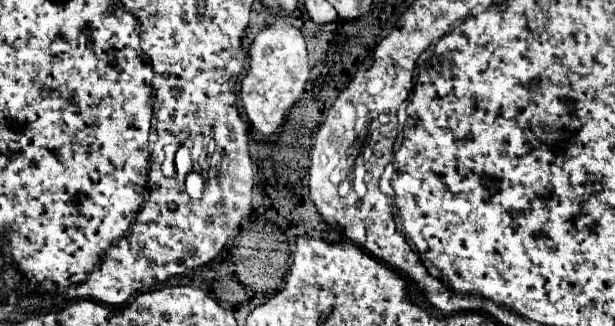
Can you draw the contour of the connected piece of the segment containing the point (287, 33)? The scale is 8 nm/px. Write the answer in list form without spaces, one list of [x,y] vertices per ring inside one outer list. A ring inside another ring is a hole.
[[[275,17],[275,25],[265,27],[255,37],[249,55],[251,55],[249,73],[245,75],[241,85],[243,109],[251,125],[259,133],[273,135],[281,127],[287,111],[295,105],[295,101],[303,93],[305,81],[309,77],[307,47],[303,33],[297,27],[293,27],[285,17]]]

